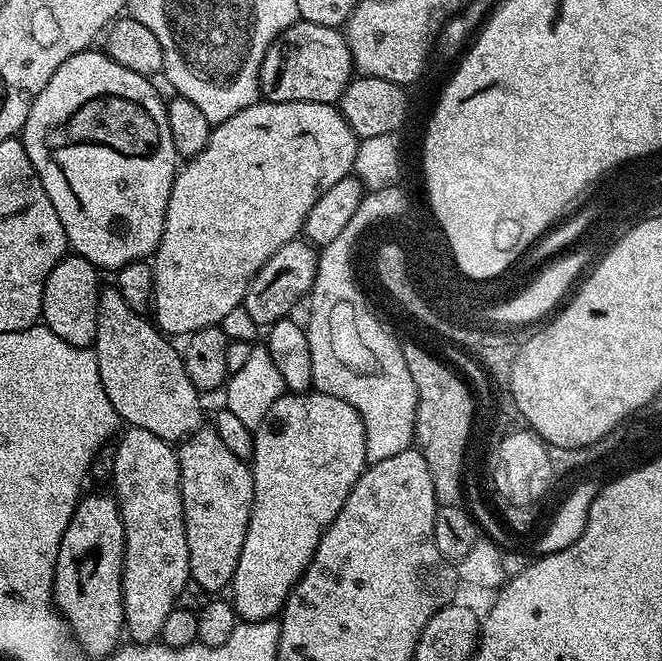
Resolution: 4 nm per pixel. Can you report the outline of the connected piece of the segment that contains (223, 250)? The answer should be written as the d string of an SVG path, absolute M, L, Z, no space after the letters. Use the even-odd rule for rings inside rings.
M257 102L246 106L246 110L238 110L234 118L226 118L226 122L215 125L206 142L206 146L200 153L191 157L188 164L179 169L172 183L170 190L170 202L166 206L166 220L164 222L164 233L157 246L152 265L152 281L154 290L152 291L152 302L150 305L150 316L157 328L169 338L187 338L192 333L203 328L215 328L223 325L226 314L230 310L241 307L244 303L244 295L258 270L266 266L266 262L272 255L280 249L282 245L291 240L297 239L304 231L304 223L314 206L318 202L320 195L334 182L338 182L343 176L349 175L353 171L356 163L356 146L358 137L350 130L350 126L342 118L339 107L336 104L323 104L322 102L278 102L269 104L267 102Z

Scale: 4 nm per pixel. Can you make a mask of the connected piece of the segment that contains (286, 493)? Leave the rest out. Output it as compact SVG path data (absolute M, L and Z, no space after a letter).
M309 390L281 396L254 435L252 513L230 585L230 603L241 621L279 617L289 594L310 566L322 534L342 510L354 482L369 463L366 430L358 410L325 392Z

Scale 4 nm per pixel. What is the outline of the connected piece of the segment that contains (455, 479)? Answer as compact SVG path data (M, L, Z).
M407 349L408 367L420 385L421 403L416 407L416 434L415 447L419 448L422 458L426 458L426 466L430 466L430 478L434 478L434 498L439 506L461 506L464 501L464 486L466 480L459 474L460 449L464 444L464 436L467 435L469 403L468 396L464 393L460 383L448 375L448 371L424 356L419 350Z

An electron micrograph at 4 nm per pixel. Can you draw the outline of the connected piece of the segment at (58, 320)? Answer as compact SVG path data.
M75 254L65 255L63 260L50 270L50 278L46 278L46 286L42 290L42 310L40 315L44 327L54 330L62 342L70 342L70 346L92 348L96 343L96 315L102 281L101 273L86 258Z

